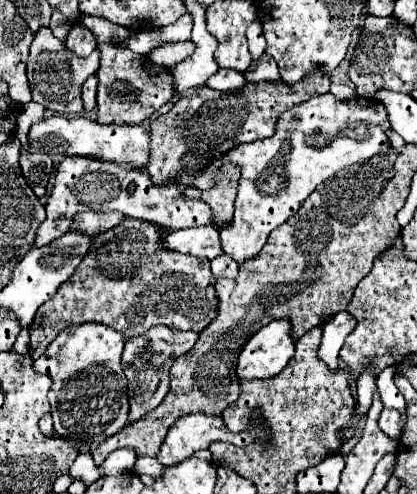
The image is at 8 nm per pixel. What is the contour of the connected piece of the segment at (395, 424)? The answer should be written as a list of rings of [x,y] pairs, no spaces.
[[[383,409],[381,417],[379,417],[379,427],[381,427],[381,431],[383,431],[385,435],[389,435],[391,439],[393,439],[393,437],[399,437],[399,435],[401,435],[399,419],[401,419],[399,411],[395,411],[395,409]]]

